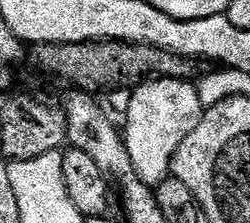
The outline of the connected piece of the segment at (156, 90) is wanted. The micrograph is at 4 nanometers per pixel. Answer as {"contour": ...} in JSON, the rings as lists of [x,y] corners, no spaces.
{"contour":[[[151,77],[135,86],[126,111],[124,138],[134,171],[148,184],[157,188],[171,174],[170,166],[176,149],[196,125],[200,125],[204,114],[199,88],[184,79]]]}

